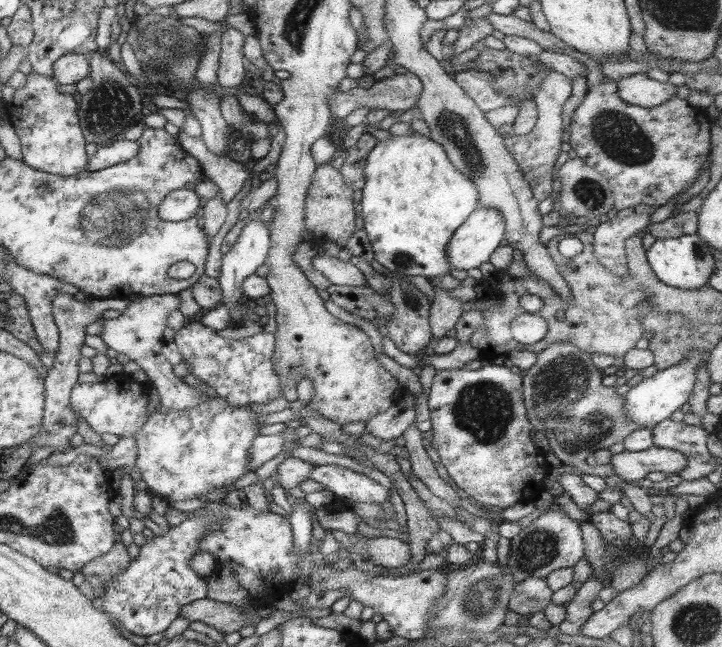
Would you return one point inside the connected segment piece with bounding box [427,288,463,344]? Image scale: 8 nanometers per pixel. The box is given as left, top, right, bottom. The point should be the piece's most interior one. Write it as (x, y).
(444, 313)

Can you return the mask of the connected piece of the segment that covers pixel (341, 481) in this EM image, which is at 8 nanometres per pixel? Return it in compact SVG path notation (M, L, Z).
M315 466L311 472L311 480L325 486L327 492L335 494L345 502L363 502L363 504L381 504L389 500L389 490L381 484L373 482L365 474L347 470L343 466Z

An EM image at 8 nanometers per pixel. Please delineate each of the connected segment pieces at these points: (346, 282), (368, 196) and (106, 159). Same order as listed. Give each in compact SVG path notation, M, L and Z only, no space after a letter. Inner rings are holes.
M317 254L311 260L311 268L319 272L323 278L327 278L331 284L337 286L365 286L365 280L361 272L343 260L337 260L337 256L323 256Z
M409 132L407 136L391 136L377 142L365 158L363 164L365 184L361 188L359 214L363 216L363 232L369 238L373 260L399 276L423 276L435 278L447 274L445 246L453 232L477 210L477 190L473 182L463 176L447 158L441 144L433 142L429 136Z
M117 138L105 146L97 146L97 152L87 162L87 170L97 172L97 170L113 168L117 164L133 160L139 152L141 152L141 146L135 140Z

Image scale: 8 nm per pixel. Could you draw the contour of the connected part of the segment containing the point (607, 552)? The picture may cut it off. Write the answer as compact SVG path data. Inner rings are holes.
M579 522L577 524L583 536L583 546L585 546L585 558L593 568L591 568L591 578L599 580L603 588L613 588L617 594L629 588L635 588L641 580L645 580L645 576L655 568L649 568L649 554L651 548L645 546L641 540L629 538L629 540L621 540L621 542L609 542L601 536L599 530L593 528L591 522Z

